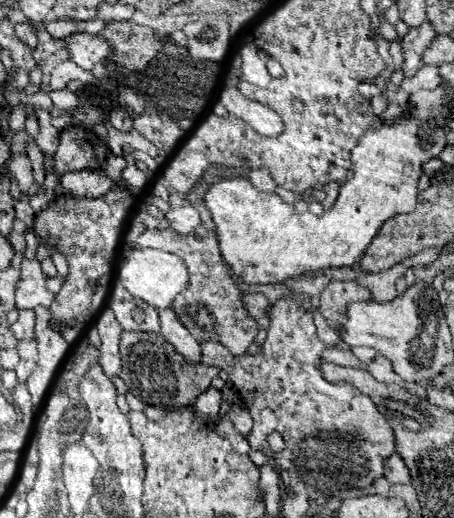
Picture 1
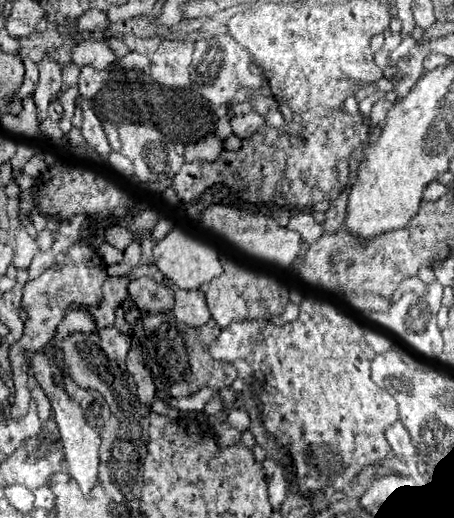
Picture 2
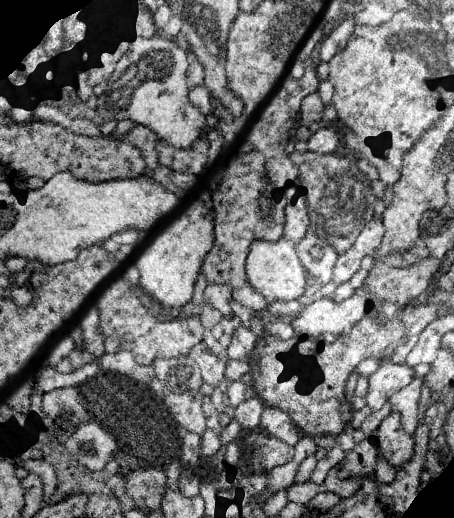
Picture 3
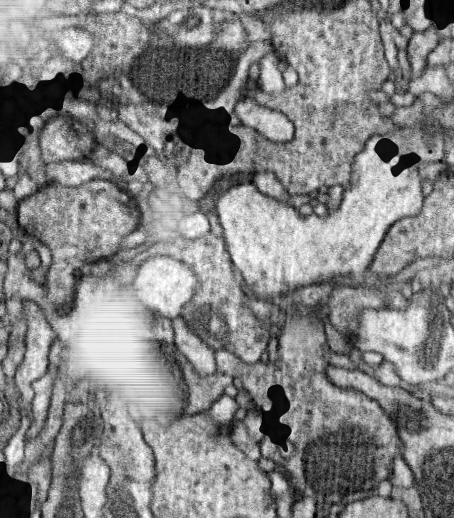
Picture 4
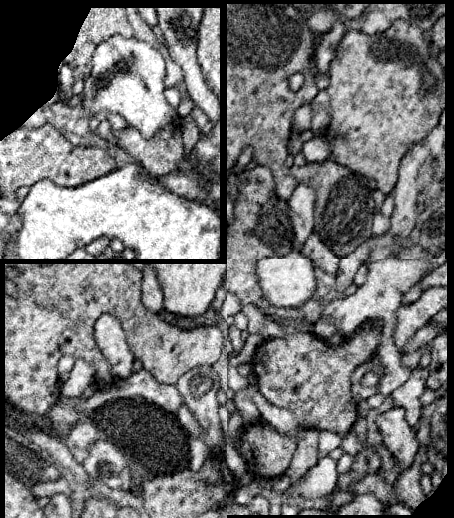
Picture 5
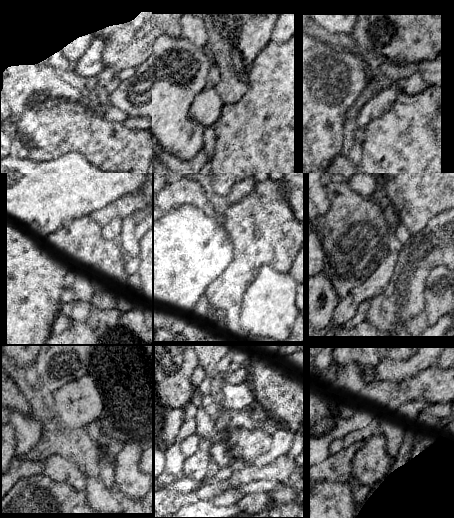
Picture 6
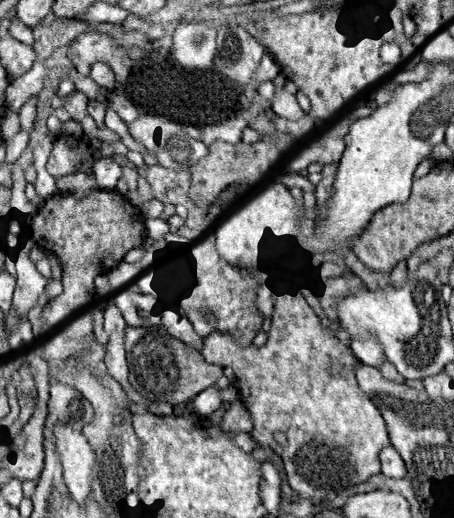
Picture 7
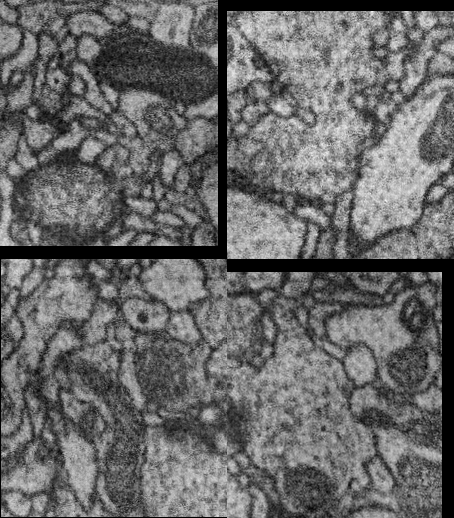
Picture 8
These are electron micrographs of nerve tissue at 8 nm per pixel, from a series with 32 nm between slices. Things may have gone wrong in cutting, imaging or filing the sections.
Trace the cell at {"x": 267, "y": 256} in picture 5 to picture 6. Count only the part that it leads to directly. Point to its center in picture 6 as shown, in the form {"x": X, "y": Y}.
{"x": 263, "y": 224}

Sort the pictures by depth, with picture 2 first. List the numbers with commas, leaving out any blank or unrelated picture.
2, 8, 6, 7, 3, 1, 4, 5

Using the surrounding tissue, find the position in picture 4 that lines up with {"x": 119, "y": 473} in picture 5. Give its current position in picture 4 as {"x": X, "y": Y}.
{"x": 178, "y": 27}

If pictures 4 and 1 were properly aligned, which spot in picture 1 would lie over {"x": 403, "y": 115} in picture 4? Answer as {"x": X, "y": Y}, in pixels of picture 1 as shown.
{"x": 397, "y": 111}

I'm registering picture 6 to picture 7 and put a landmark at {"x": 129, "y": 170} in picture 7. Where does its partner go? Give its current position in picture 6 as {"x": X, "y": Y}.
{"x": 221, "y": 381}

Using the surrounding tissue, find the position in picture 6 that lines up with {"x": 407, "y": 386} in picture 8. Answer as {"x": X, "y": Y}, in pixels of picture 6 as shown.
{"x": 196, "y": 57}

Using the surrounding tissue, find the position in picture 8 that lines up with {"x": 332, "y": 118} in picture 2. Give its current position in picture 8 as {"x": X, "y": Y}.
{"x": 337, "y": 114}

